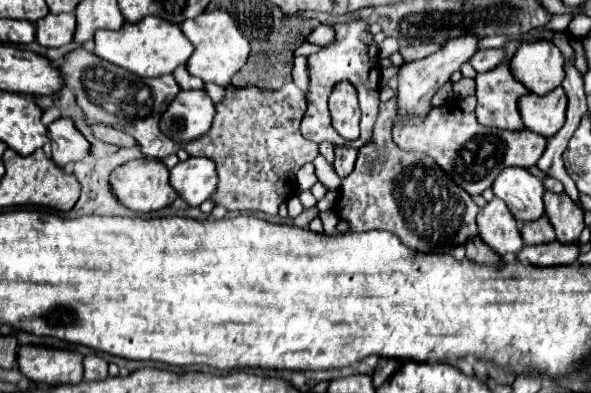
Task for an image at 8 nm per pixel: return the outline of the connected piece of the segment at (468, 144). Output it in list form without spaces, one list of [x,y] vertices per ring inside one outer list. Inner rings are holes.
[[[475,95],[468,96],[464,100],[456,98],[446,104],[432,108],[428,112],[428,118],[420,122],[404,122],[404,126],[394,124],[392,126],[394,142],[402,150],[418,150],[432,156],[436,164],[444,168],[446,174],[454,176],[454,182],[462,186],[470,196],[482,194],[486,188],[490,188],[504,168],[534,166],[546,150],[546,138],[540,134],[534,134],[528,128],[508,132],[500,128],[480,126],[475,115],[477,104]]]

